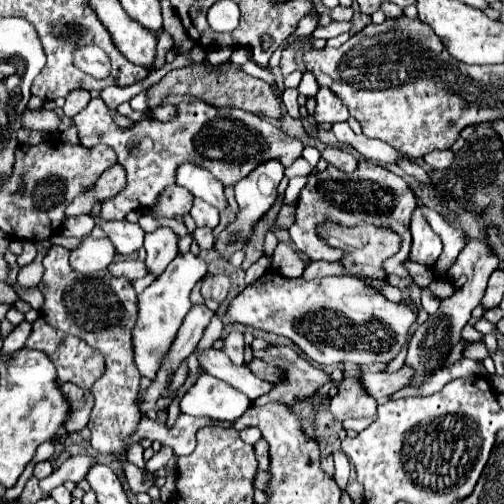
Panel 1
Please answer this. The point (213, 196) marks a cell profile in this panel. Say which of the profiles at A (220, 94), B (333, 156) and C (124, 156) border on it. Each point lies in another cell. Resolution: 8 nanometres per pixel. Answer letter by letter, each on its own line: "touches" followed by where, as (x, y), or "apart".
A: apart
B: apart
C: touches (199, 166)

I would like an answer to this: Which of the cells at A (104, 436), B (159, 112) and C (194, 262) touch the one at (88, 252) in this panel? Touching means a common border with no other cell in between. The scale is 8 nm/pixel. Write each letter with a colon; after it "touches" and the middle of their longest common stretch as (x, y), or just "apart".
A: touches (82, 273)
B: apart
C: apart

